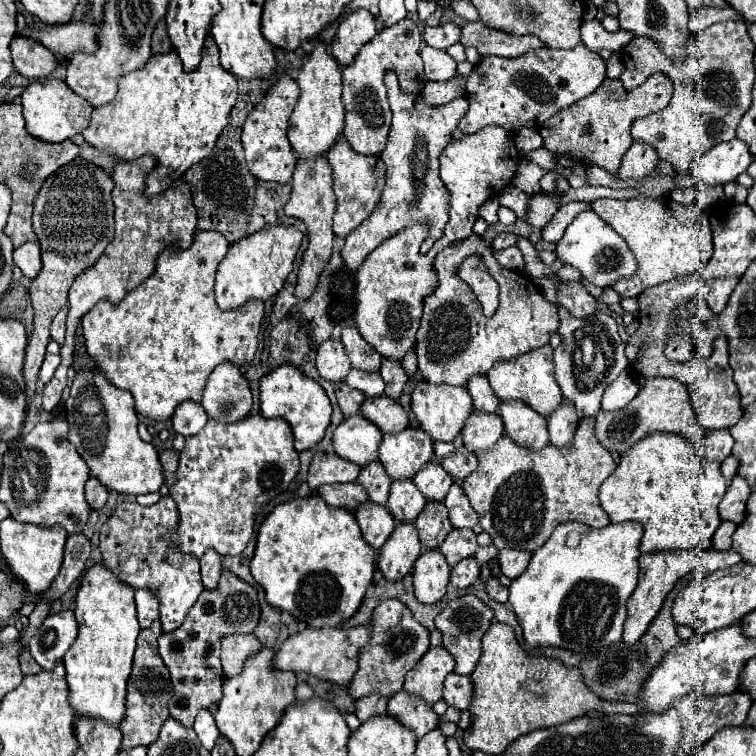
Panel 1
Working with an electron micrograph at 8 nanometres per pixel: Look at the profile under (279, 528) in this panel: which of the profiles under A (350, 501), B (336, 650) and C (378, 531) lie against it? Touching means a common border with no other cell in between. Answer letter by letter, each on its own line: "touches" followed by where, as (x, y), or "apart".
A: touches (334, 506)
B: touches (322, 627)
C: touches (362, 536)

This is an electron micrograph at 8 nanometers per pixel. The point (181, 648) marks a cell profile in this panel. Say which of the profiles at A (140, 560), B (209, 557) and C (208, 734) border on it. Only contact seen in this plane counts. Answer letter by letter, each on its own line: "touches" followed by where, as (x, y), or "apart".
A: touches (186, 616)
B: touches (217, 583)
C: touches (197, 714)

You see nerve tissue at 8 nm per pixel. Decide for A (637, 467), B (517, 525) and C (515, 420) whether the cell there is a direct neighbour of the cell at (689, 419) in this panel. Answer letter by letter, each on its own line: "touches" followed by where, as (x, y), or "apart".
A: touches (665, 432)
B: touches (597, 439)
C: apart

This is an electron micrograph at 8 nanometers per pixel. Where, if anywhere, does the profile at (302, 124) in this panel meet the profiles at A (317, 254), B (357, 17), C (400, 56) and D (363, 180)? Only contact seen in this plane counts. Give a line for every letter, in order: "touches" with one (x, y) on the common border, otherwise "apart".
A: touches (311, 158)
B: touches (334, 58)
C: touches (343, 102)
D: touches (334, 144)

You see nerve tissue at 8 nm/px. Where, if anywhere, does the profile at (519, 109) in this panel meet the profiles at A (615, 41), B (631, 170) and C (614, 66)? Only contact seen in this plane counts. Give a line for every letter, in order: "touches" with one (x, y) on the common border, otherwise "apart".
A: touches (589, 48)
B: apart
C: touches (605, 70)

